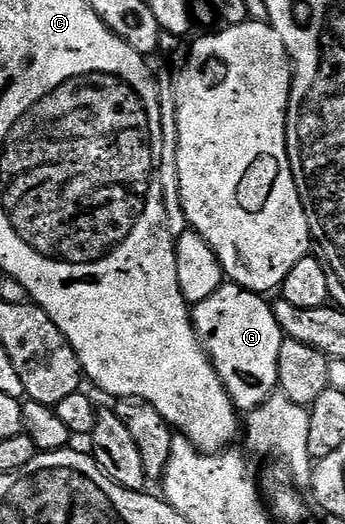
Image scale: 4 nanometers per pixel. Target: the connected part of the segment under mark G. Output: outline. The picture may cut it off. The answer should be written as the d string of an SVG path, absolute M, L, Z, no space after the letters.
M226 281L223 282L220 289L216 289L216 293L204 297L204 301L195 303L192 307L194 329L198 332L198 337L205 347L207 355L213 361L216 373L225 385L230 400L242 413L255 411L269 395L275 394L276 388L279 386L278 362L284 336L282 326L274 316L273 306L262 299L265 298L259 292L249 291L247 287L240 287L236 283Z

